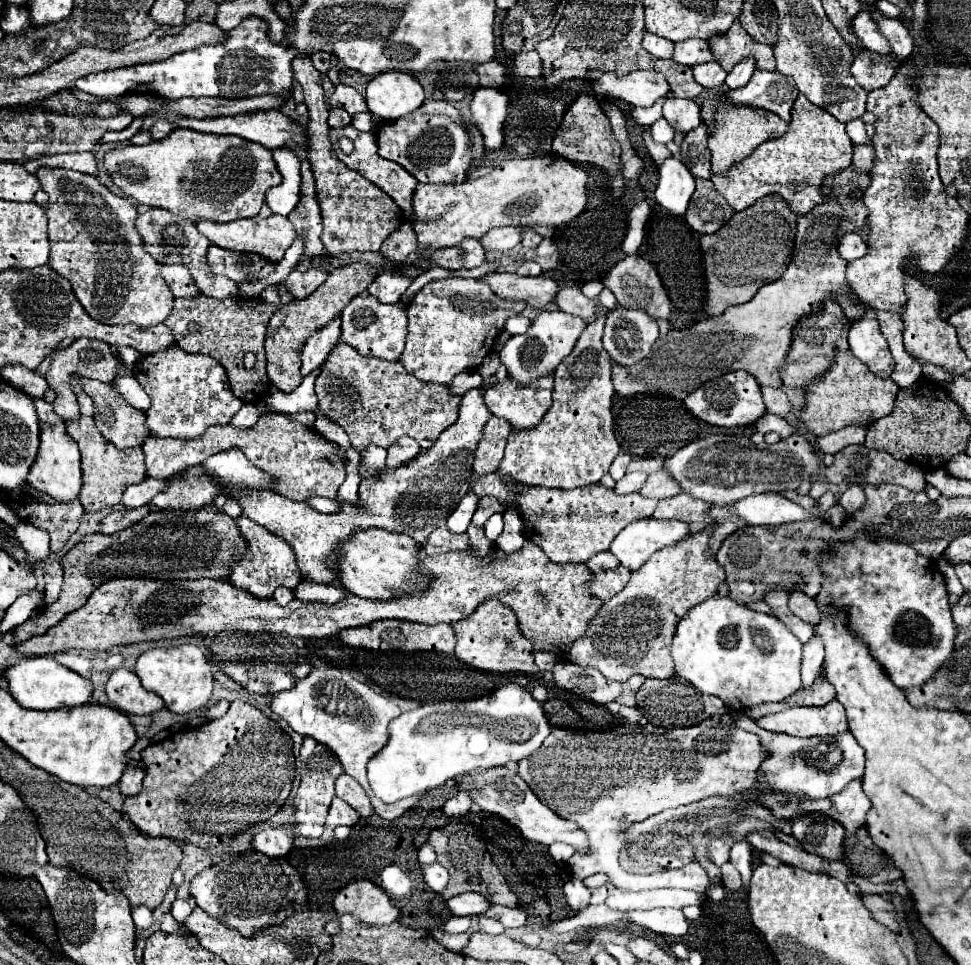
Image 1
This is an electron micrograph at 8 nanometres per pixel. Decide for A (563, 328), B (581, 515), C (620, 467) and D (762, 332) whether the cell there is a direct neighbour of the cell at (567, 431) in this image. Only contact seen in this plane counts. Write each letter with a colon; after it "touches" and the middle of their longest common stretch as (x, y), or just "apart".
A: touches (571, 349)
B: touches (558, 487)
C: touches (612, 462)
D: touches (611, 378)

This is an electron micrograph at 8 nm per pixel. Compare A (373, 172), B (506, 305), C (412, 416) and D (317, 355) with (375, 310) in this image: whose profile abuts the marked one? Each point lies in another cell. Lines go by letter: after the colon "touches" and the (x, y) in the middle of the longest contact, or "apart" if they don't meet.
A: apart
B: touches (403, 347)
C: touches (366, 354)
D: touches (341, 329)

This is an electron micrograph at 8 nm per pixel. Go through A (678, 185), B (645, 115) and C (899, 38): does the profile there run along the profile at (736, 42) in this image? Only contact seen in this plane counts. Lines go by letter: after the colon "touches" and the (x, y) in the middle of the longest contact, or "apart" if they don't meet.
A: apart
B: apart
C: apart

